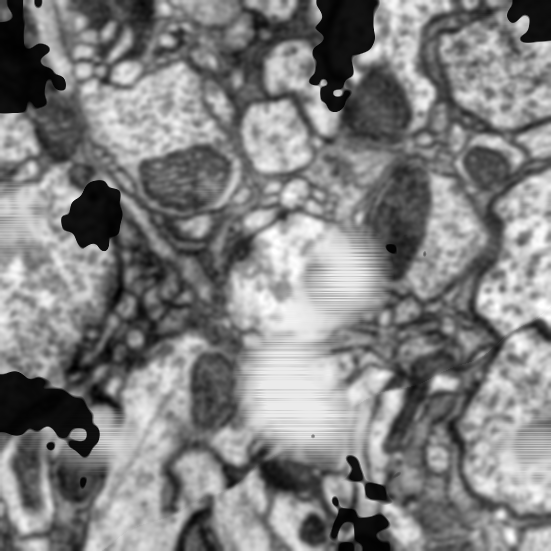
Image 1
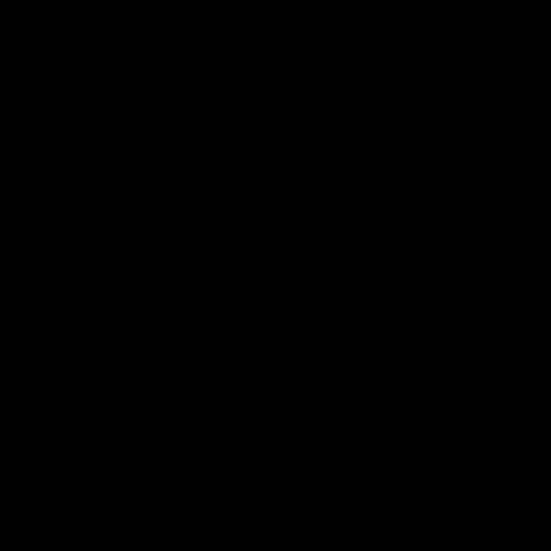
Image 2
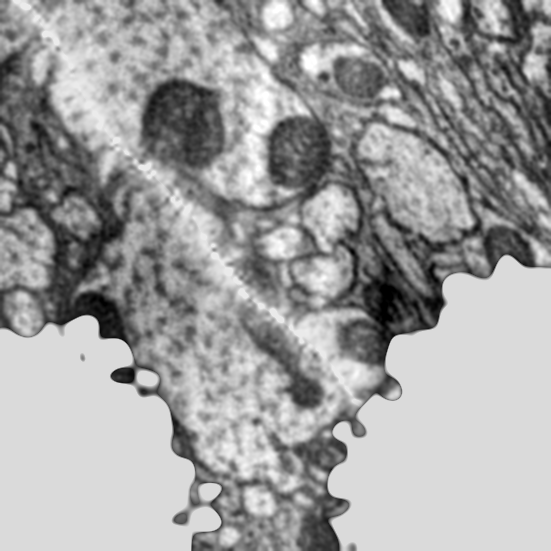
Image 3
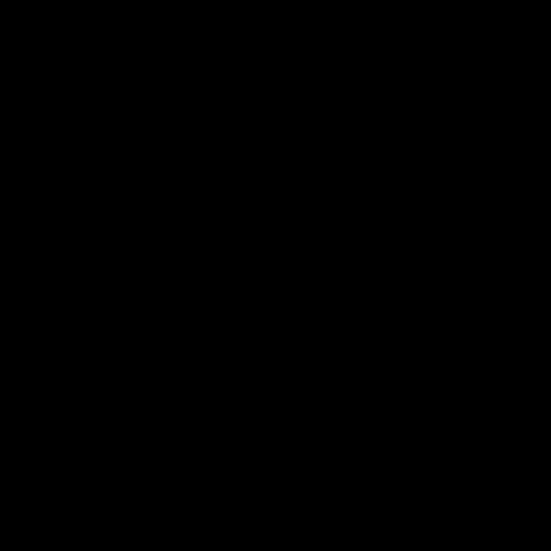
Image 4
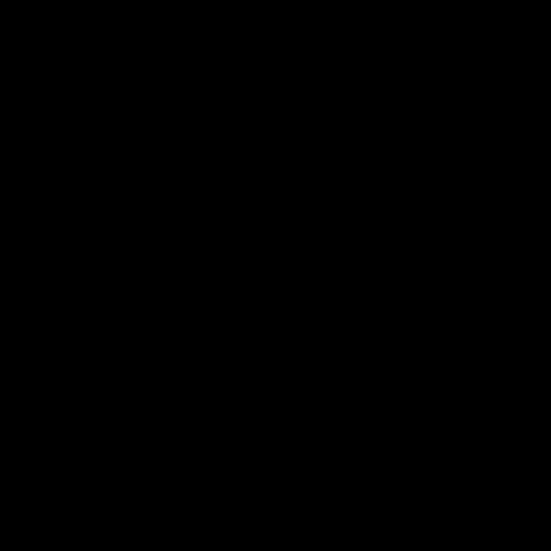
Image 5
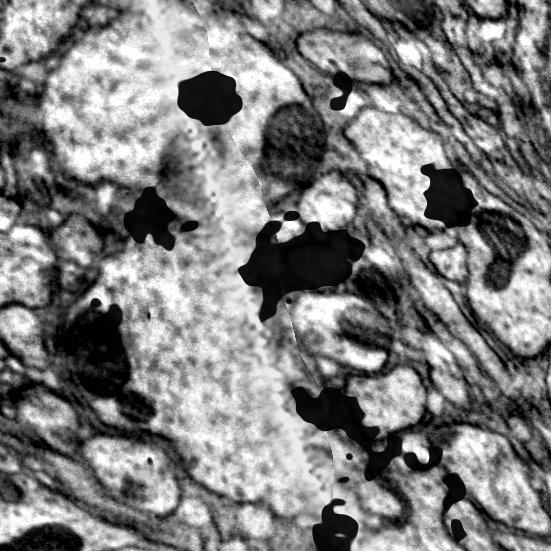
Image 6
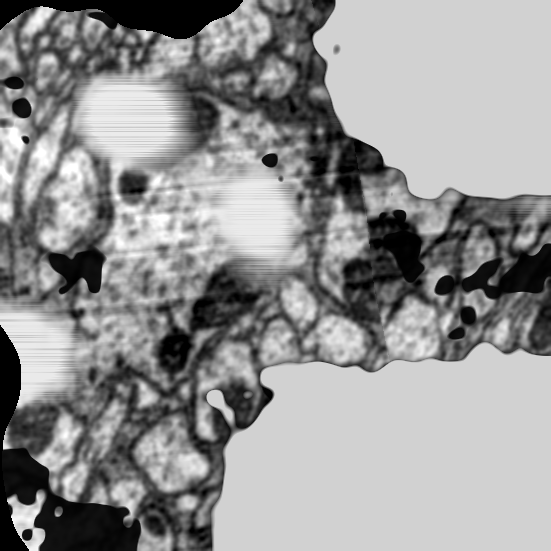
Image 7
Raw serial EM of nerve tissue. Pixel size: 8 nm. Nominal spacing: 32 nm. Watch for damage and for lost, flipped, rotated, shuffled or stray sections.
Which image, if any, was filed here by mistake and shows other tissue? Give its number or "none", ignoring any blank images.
1

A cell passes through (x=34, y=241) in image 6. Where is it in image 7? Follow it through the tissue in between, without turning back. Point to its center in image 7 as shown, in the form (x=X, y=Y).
(x=231, y=26)

